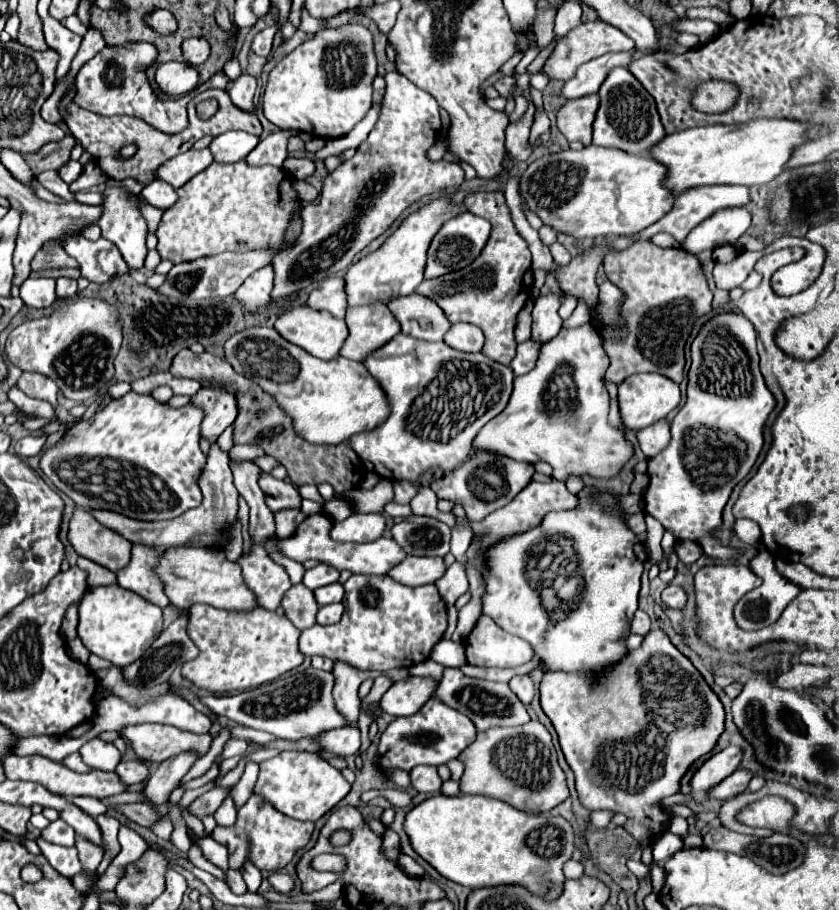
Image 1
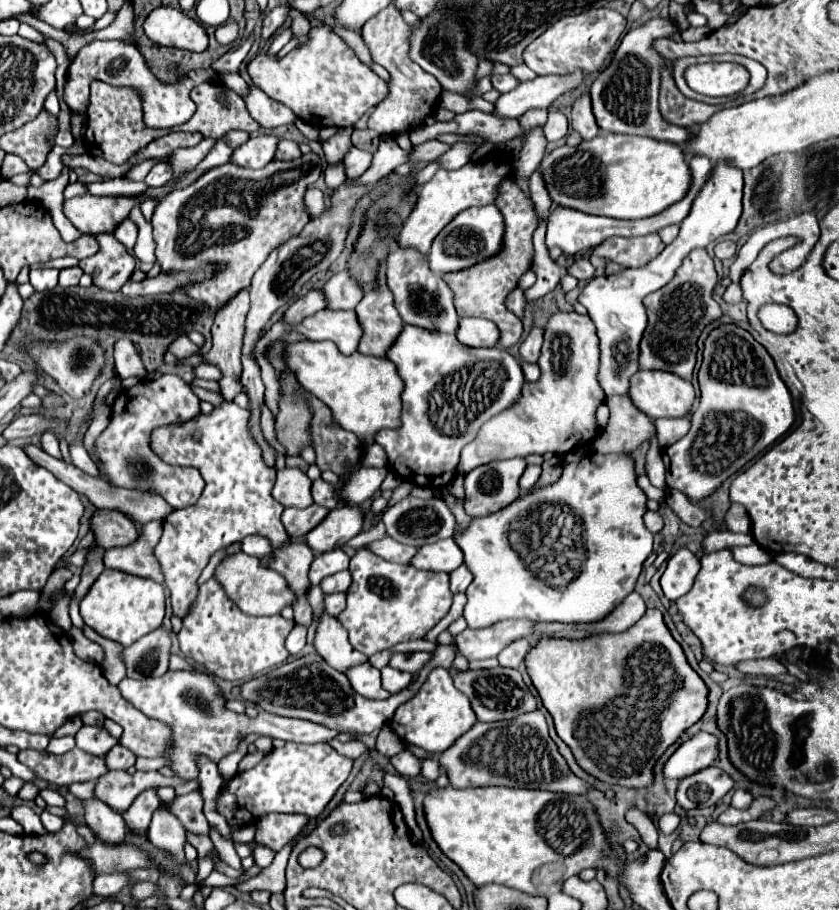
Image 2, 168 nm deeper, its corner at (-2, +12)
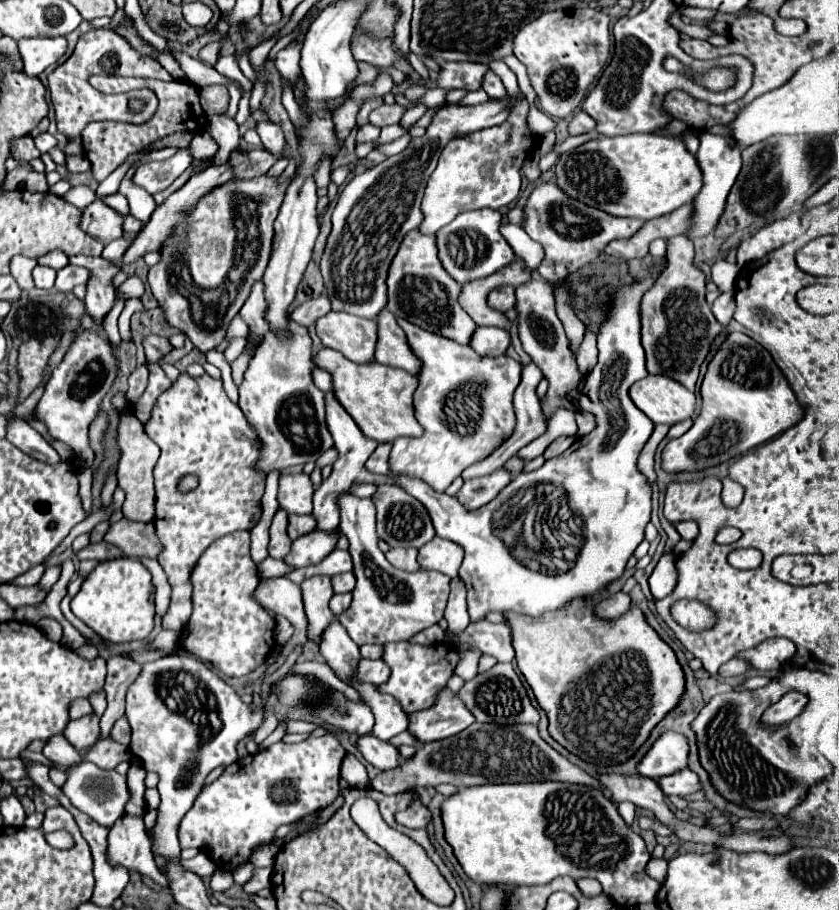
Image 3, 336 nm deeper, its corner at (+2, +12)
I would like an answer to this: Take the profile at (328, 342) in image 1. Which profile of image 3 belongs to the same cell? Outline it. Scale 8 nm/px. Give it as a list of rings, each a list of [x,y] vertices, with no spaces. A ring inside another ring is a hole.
[[[331,311],[329,315],[317,319],[315,331],[325,347],[337,349],[349,361],[365,363],[373,361],[377,323],[371,319],[355,317],[343,311]]]

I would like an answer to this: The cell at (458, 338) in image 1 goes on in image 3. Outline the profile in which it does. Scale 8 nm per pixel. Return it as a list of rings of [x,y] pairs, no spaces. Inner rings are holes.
[[[479,325],[475,329],[475,333],[471,335],[471,341],[469,341],[469,347],[475,349],[479,355],[485,355],[485,357],[497,357],[497,355],[503,355],[509,347],[511,339],[509,339],[509,333],[499,329],[499,327],[485,327],[485,325]]]

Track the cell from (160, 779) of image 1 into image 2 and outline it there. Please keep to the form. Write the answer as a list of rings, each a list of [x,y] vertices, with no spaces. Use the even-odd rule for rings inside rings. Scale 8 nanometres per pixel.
[[[149,789],[149,791],[141,793],[133,801],[133,805],[123,813],[123,819],[125,819],[125,823],[133,835],[147,835],[151,815],[159,807],[159,803],[161,801],[157,797],[157,789]]]

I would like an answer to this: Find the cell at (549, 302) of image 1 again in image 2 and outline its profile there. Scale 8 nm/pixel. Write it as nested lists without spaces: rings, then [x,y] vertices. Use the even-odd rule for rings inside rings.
[[[533,327],[531,333],[529,333],[529,337],[527,337],[527,339],[521,343],[521,347],[519,347],[521,361],[523,361],[523,363],[537,363],[541,343],[543,343],[543,329]]]

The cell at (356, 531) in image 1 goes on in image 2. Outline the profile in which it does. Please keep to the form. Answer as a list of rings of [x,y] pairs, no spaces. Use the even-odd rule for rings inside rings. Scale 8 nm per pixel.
[[[335,507],[329,511],[321,525],[317,525],[313,531],[309,531],[309,535],[305,535],[305,541],[315,555],[321,555],[333,551],[335,545],[339,547],[347,543],[361,529],[363,513],[359,507]]]

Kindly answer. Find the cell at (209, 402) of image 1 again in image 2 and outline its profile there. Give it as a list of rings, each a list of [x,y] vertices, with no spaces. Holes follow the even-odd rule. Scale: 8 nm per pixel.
[[[249,289],[239,291],[217,315],[211,327],[211,335],[213,335],[213,347],[211,351],[205,355],[205,359],[215,365],[217,369],[223,371],[223,379],[219,381],[221,391],[227,399],[233,399],[239,391],[241,385],[237,383],[235,375],[241,375],[241,345],[243,345],[243,333],[245,333],[245,315],[249,311]]]

